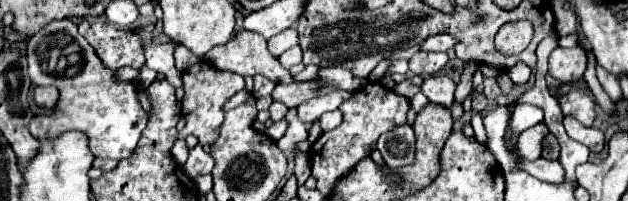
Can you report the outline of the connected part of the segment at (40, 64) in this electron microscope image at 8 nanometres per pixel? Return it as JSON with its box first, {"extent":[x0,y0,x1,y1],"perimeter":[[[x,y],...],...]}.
{"extent":[27,20,145,160],"perimeter":[[[53,20],[27,42],[29,78],[35,86],[55,86],[59,90],[61,110],[57,116],[35,116],[31,134],[35,138],[51,138],[65,130],[81,130],[89,136],[91,152],[97,158],[123,160],[129,158],[145,130],[145,110],[139,102],[135,82],[119,80],[117,72],[105,68],[93,46],[77,32],[73,20]]]}

